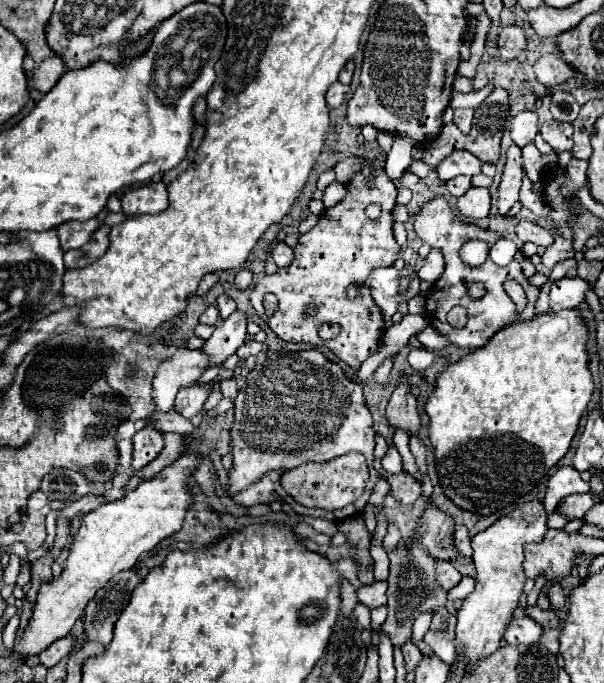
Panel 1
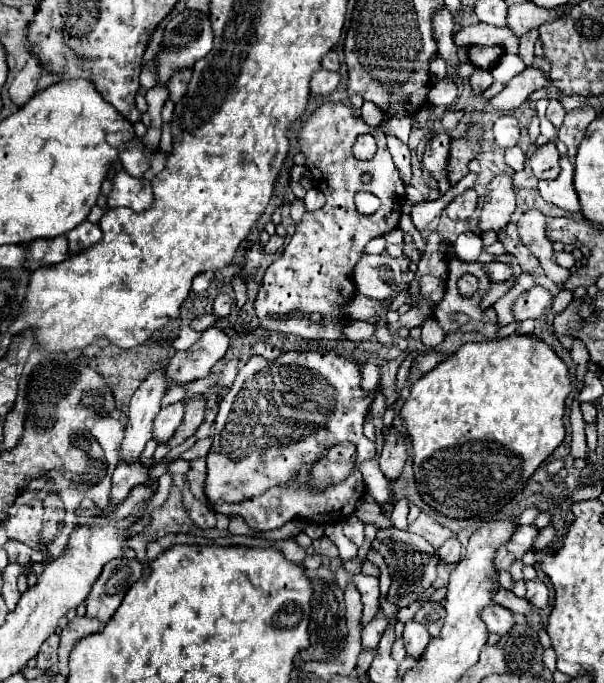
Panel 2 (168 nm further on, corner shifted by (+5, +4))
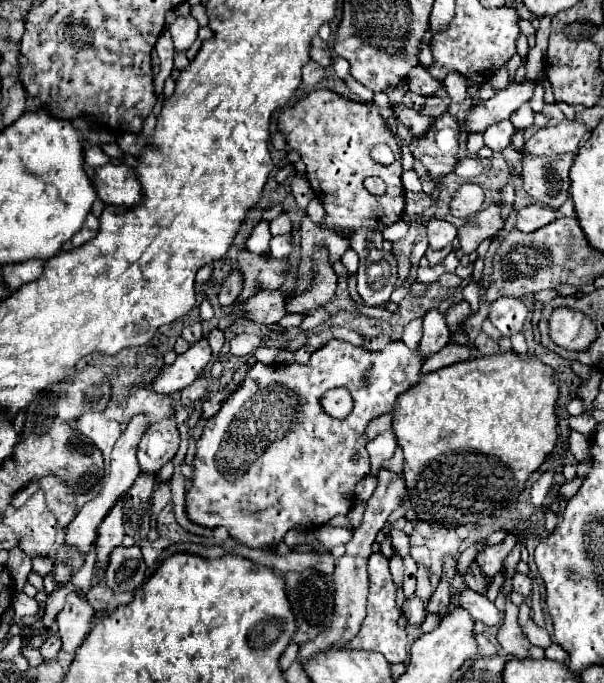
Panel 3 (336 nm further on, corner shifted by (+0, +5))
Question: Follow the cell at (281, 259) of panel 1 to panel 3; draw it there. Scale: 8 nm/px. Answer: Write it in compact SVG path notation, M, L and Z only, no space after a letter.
M284 234L284 236L274 236L270 240L270 256L272 258L286 258L292 252L292 236Z

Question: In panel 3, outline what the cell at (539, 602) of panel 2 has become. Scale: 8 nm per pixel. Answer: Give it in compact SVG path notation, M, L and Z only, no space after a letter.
M516 572L514 574L514 590L520 592L522 596L530 596L532 594L532 580L530 580L530 576Z

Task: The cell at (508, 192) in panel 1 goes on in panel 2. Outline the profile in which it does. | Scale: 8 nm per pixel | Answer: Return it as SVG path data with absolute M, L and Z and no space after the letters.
M511 175L495 177L487 187L485 205L479 215L479 235L487 231L495 231L497 235L505 233L511 213L515 211L515 191Z

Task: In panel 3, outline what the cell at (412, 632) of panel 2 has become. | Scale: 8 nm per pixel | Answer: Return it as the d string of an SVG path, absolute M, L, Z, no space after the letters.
M418 596L406 600L404 602L404 616L406 616L406 620L408 620L410 626L420 628L422 622L424 622L424 618L426 618L426 606L424 606L424 602Z

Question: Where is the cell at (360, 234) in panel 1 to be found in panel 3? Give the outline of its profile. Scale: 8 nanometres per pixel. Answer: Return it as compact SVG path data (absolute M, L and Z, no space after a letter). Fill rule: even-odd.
M316 90L312 94L308 94L304 100L300 100L296 106L284 110L278 118L278 128L286 138L286 144L292 150L298 150L302 156L302 162L306 164L306 176L312 184L312 190L316 192L316 196L322 200L324 208L326 208L326 216L322 224L313 223L307 215L302 219L300 226L300 264L298 264L298 274L294 280L294 288L290 290L290 296L300 296L306 290L310 290L312 282L314 282L314 252L320 248L328 250L328 262L340 262L342 254L350 248L350 238L348 234L344 234L346 230L352 228L370 228L370 230L382 230L386 226L392 226L394 222L398 222L404 214L404 186L402 186L402 162L400 162L400 144L396 144L396 138L392 138L390 132L386 132L384 128L384 118L380 116L380 112L376 110L374 104L364 104L364 102L354 102L346 96L340 96L336 92L330 90ZM376 144L388 144L396 156L396 160L388 166L378 164L370 158L370 150ZM366 176L380 176L386 182L386 194L384 196L374 196L370 194L364 186L362 180Z

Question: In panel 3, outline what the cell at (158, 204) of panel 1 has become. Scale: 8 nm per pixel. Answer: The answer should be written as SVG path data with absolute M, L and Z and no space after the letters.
M106 164L96 168L94 186L98 198L108 206L134 206L142 200L142 184L136 170L126 164Z

